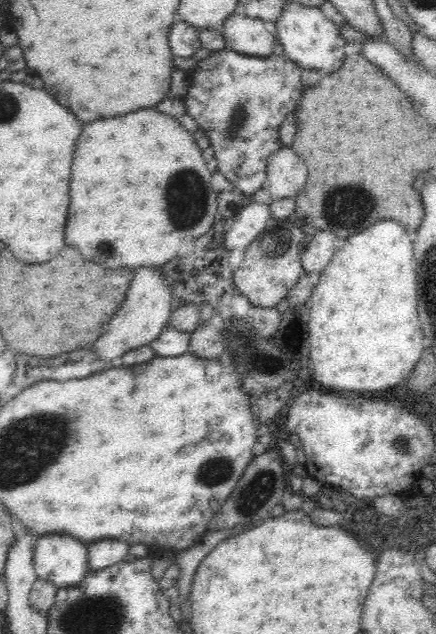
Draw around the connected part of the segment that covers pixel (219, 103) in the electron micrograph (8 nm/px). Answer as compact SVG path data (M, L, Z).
M228 49L211 52L188 71L190 87L182 97L185 110L207 135L217 171L246 197L262 188L268 159L283 146L278 131L294 111L294 105L304 91L305 86L300 80L302 72L302 67L284 56L253 56Z

